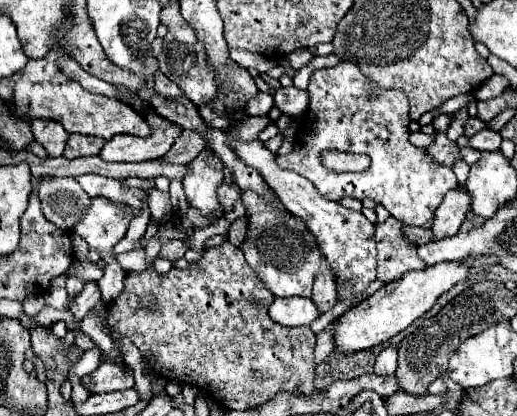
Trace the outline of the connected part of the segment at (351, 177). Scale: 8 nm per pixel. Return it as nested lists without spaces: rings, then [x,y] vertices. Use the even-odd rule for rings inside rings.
[[[340,61],[338,67],[314,71],[308,93],[310,107],[306,119],[302,119],[302,127],[306,129],[300,129],[292,153],[284,157],[278,155],[278,165],[308,177],[326,199],[340,201],[346,195],[354,199],[368,197],[384,205],[392,217],[404,223],[422,227],[432,221],[444,195],[454,189],[458,181],[450,167],[434,163],[430,155],[426,155],[426,149],[408,143],[410,117],[406,95],[402,91],[374,87],[362,71],[348,61]],[[330,150],[370,155],[372,165],[362,173],[336,173],[326,169],[320,161],[322,151]]]

